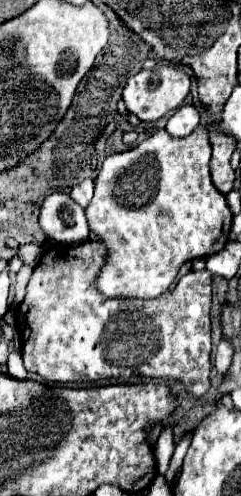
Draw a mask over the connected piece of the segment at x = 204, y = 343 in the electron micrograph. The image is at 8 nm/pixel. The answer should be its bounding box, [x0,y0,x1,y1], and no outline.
[16,242,212,396]

